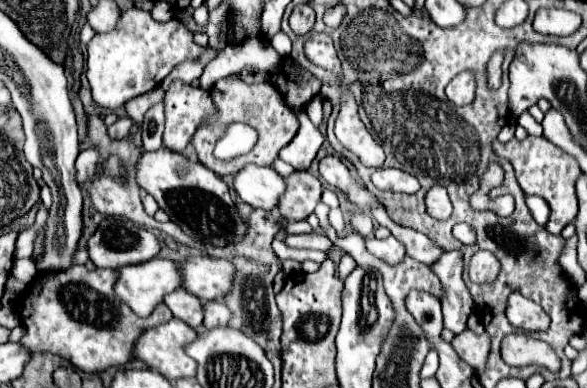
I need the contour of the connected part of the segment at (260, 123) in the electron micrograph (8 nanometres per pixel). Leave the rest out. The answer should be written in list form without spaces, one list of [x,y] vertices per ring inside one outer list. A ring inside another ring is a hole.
[[[221,79],[215,83],[215,87],[211,89],[211,97],[219,109],[217,117],[211,123],[205,123],[199,127],[199,131],[193,137],[193,147],[197,151],[199,161],[213,169],[217,175],[225,177],[225,175],[235,175],[237,171],[241,171],[245,165],[273,165],[273,161],[277,159],[279,151],[295,137],[299,123],[295,121],[295,115],[291,109],[287,109],[281,93],[273,87],[273,85],[263,85],[263,83],[255,83],[255,85],[247,85],[241,79]],[[235,121],[243,121],[249,123],[251,127],[255,127],[259,131],[259,141],[255,145],[255,149],[249,155],[243,155],[239,159],[233,159],[231,163],[223,163],[219,159],[215,159],[213,149],[215,143],[219,141],[223,129],[227,127],[227,123],[235,123]]]

